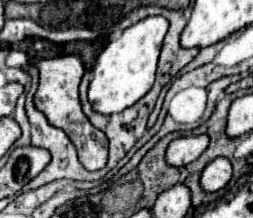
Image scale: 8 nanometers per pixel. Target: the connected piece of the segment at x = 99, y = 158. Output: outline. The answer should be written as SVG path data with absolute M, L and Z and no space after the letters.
M71 54L71 56L59 56L59 58L51 58L51 60L39 60L37 62L39 68L39 90L35 94L35 106L47 116L47 120L65 130L69 140L77 146L79 152L79 160L87 170L99 170L105 166L107 162L107 136L103 136L103 132L99 132L83 114L81 110L81 102L79 102L79 82L83 78L83 62L79 56Z

